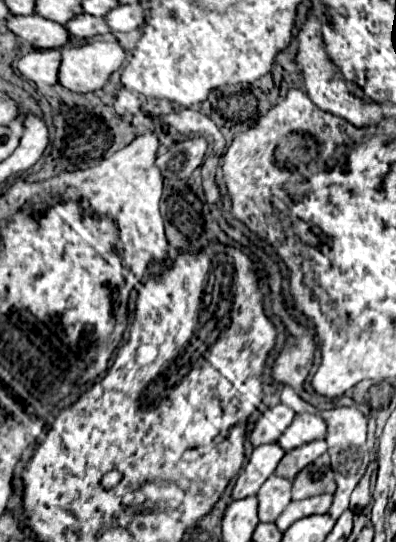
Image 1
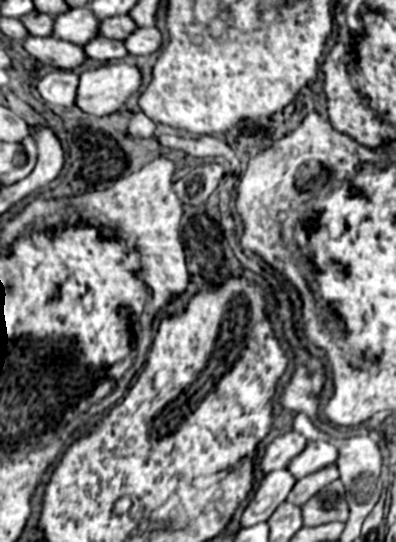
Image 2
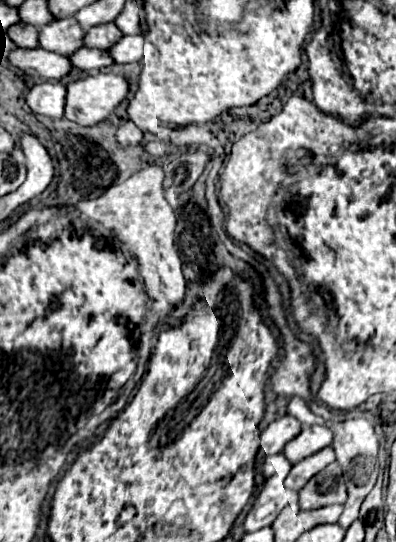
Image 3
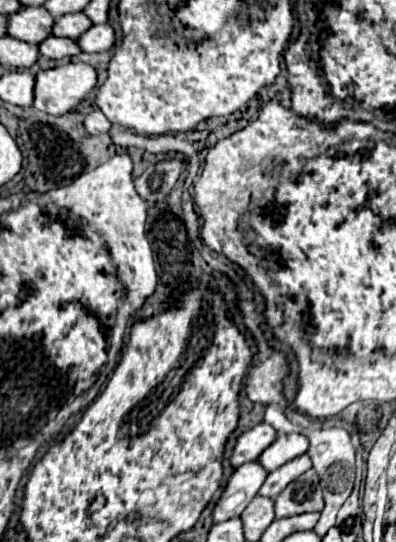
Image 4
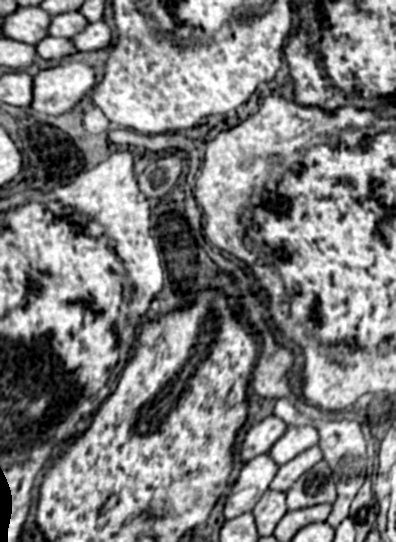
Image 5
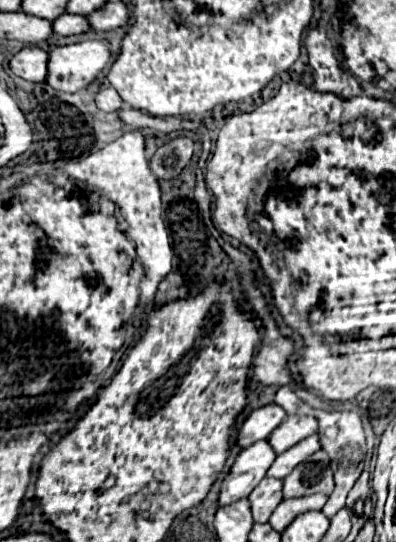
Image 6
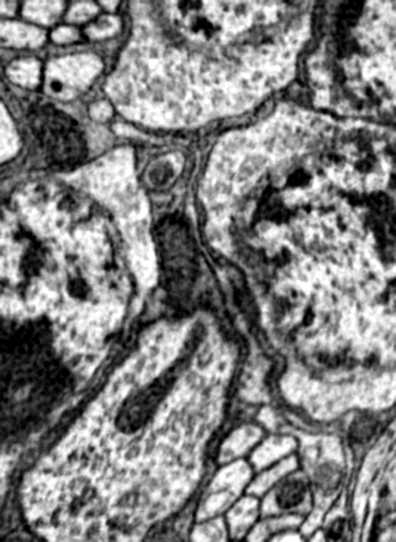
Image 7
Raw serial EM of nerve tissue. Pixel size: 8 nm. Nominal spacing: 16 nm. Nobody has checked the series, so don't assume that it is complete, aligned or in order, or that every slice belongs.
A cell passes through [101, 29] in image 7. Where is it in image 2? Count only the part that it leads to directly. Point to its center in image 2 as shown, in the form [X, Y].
[144, 41]

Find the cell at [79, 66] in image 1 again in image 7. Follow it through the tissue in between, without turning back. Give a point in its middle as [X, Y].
[66, 78]

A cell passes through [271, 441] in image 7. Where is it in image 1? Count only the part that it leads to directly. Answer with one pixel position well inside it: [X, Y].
[306, 428]

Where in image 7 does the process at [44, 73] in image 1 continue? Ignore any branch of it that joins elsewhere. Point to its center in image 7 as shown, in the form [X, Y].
[25, 72]

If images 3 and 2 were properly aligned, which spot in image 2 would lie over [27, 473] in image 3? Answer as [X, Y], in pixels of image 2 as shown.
[23, 461]

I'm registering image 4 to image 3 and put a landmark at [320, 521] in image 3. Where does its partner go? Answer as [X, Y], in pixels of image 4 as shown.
[297, 529]

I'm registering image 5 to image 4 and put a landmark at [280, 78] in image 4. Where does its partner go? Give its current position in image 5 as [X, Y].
[280, 71]

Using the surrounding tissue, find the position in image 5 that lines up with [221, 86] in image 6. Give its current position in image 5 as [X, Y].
[204, 102]

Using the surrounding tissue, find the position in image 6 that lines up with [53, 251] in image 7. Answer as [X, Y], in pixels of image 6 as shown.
[64, 242]

